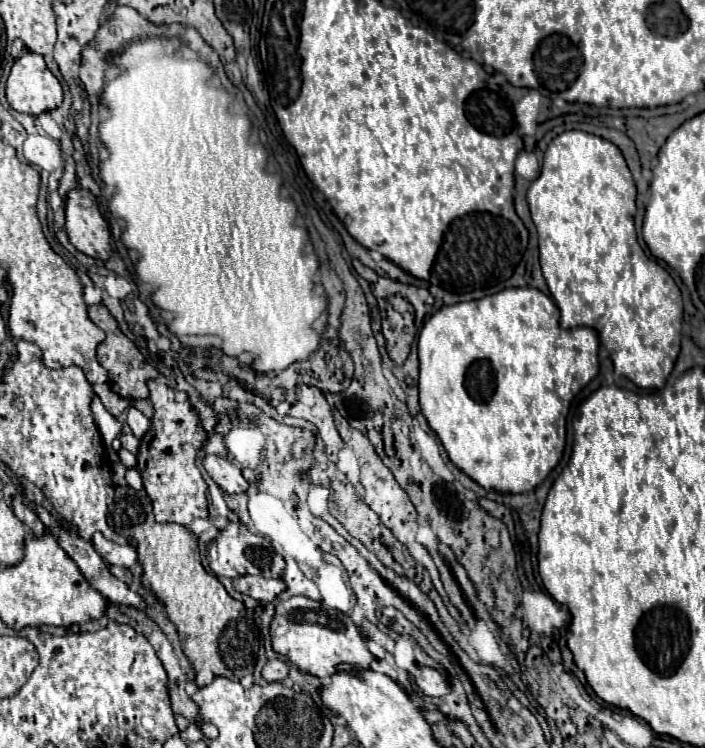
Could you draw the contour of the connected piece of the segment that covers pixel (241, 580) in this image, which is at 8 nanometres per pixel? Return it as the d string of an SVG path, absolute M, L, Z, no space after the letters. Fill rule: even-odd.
M238 576L236 580L232 580L232 584L240 594L264 602L272 602L286 588L286 584L280 578L264 578L264 576Z

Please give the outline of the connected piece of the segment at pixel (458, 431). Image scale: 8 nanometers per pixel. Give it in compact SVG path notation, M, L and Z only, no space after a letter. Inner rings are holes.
M506 288L494 296L486 296L482 300L460 302L452 306L444 306L430 316L422 326L418 336L419 359L419 404L428 426L440 438L450 460L468 474L474 482L478 482L484 490L498 490L504 494L522 494L546 480L546 476L556 468L562 458L566 443L566 423L569 408L574 397L598 374L598 336L592 328L576 328L562 330L558 326L558 306L536 288Z

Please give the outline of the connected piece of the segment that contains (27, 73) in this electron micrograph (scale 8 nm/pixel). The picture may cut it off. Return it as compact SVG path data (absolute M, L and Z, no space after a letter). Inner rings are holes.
M26 52L10 70L6 100L16 112L40 114L62 104L62 86L40 54Z

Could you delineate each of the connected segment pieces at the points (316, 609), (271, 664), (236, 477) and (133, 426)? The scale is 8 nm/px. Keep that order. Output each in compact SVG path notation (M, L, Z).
M304 596L288 598L276 606L274 618L270 622L270 640L274 652L286 656L292 664L298 666L300 672L308 672L318 678L332 676L336 666L342 662L356 664L358 668L368 668L374 660L362 642L362 630L356 628L346 614L332 608L326 608L324 612L320 602Z
M280 658L268 660L266 666L264 666L264 670L262 670L262 678L266 682L282 682L286 676L288 676L288 666Z
M206 454L202 460L208 476L228 494L240 494L246 492L248 482L240 474L240 468L236 468L228 458L216 456L216 454Z
M128 408L128 426L134 432L136 438L142 438L146 434L146 430L150 428L150 420L136 408Z

